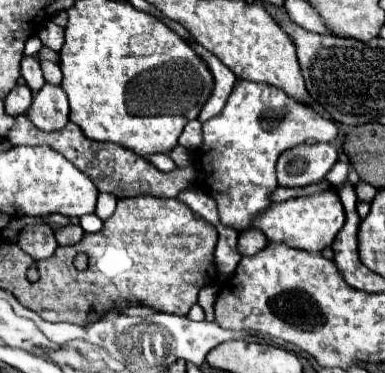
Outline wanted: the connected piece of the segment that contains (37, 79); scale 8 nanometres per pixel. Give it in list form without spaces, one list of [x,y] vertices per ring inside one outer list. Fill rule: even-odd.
[[[23,57],[21,61],[21,77],[25,79],[25,83],[29,85],[31,91],[39,91],[45,85],[45,77],[41,73],[39,61],[33,57]]]

